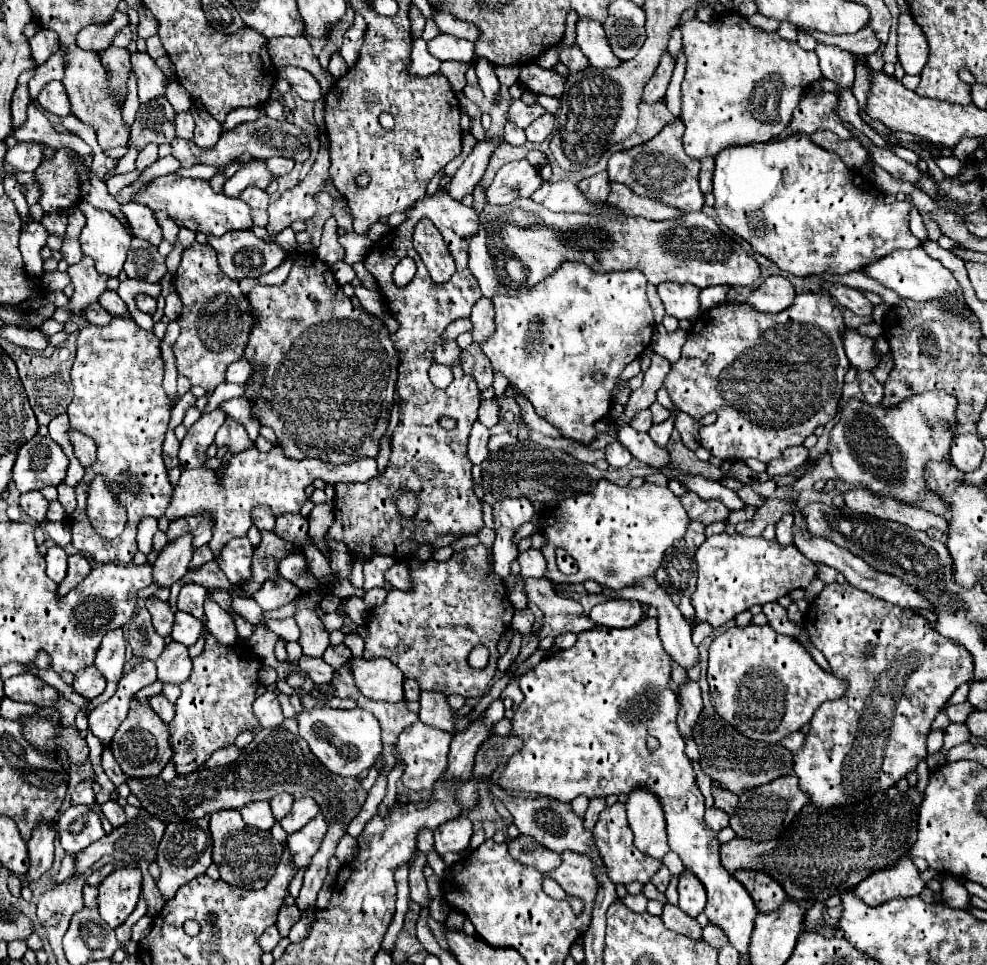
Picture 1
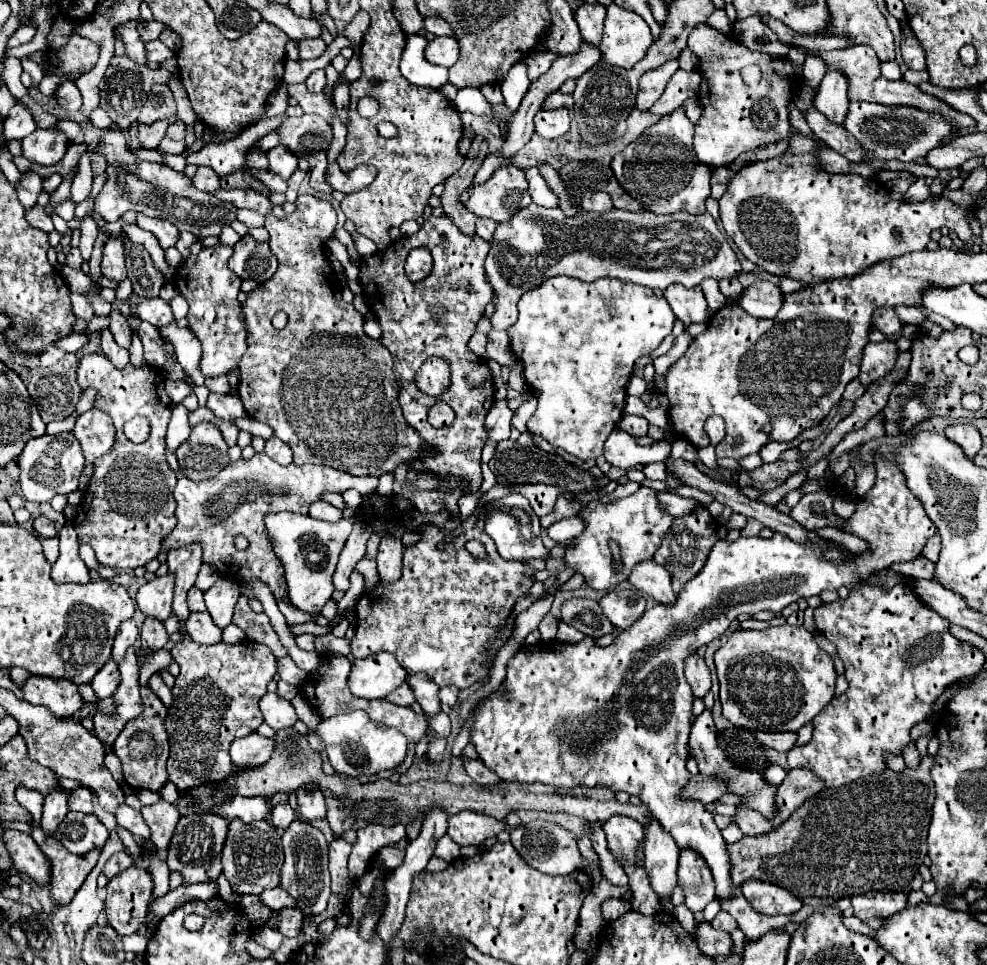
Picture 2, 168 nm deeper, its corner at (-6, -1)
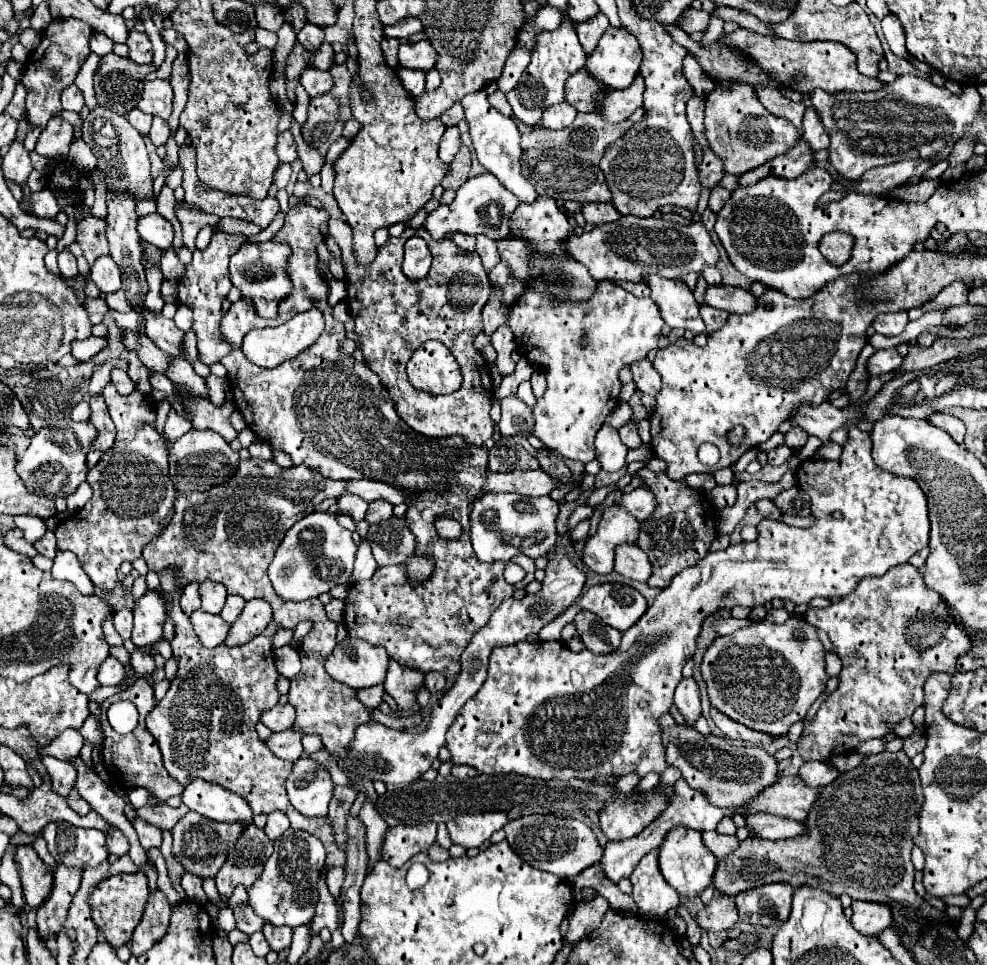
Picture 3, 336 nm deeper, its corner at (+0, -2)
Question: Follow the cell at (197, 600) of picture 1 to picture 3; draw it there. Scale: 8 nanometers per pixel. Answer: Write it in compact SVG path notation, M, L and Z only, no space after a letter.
M190 583L184 587L180 597L180 607L186 615L192 615L194 609L200 609L200 595L198 595L198 583Z

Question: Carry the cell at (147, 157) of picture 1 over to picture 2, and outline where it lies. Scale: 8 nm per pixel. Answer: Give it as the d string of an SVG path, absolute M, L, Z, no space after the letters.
M172 116L170 120L156 120L154 124L138 124L138 130L140 130L138 138L144 144L144 148L156 150L158 142L164 138L164 130L168 122L174 122L174 120L178 120L178 116Z

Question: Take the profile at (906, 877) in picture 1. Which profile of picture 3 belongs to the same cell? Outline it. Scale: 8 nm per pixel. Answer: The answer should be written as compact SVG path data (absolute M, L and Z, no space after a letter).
M852 901L852 925L856 931L864 935L876 935L882 929L892 925L892 911L884 903L866 903L866 901Z

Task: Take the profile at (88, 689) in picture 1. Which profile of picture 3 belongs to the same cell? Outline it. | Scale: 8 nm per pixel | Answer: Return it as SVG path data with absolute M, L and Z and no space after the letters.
M108 657L102 665L100 665L100 671L98 671L98 683L100 685L118 685L124 677L126 669L120 661L116 661L114 657Z

